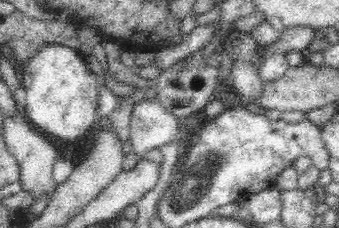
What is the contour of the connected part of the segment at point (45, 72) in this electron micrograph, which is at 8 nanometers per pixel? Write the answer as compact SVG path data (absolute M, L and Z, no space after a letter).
M43 46L26 62L21 94L22 112L33 128L53 140L73 144L97 125L99 82L81 53L69 46Z

